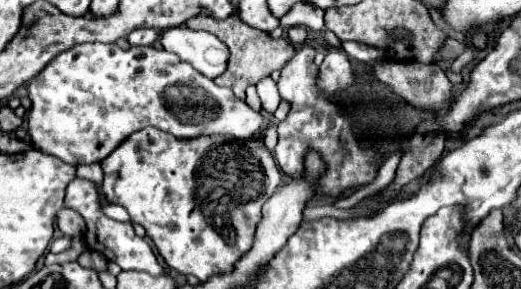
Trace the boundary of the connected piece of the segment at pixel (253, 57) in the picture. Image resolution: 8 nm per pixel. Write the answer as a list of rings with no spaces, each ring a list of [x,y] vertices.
[[[195,16],[191,20],[187,20],[187,26],[191,30],[209,30],[211,34],[215,34],[221,42],[225,42],[231,50],[231,56],[229,56],[229,66],[227,70],[215,80],[217,86],[225,86],[225,88],[231,88],[233,94],[241,100],[245,100],[245,90],[247,86],[251,84],[257,84],[261,78],[267,78],[273,70],[281,70],[295,54],[297,54],[297,48],[285,40],[285,38],[279,38],[279,40],[273,40],[267,32],[259,32],[251,26],[247,26],[245,22],[241,22],[239,18],[231,16],[231,18],[225,18],[225,22],[217,22],[209,16]]]

